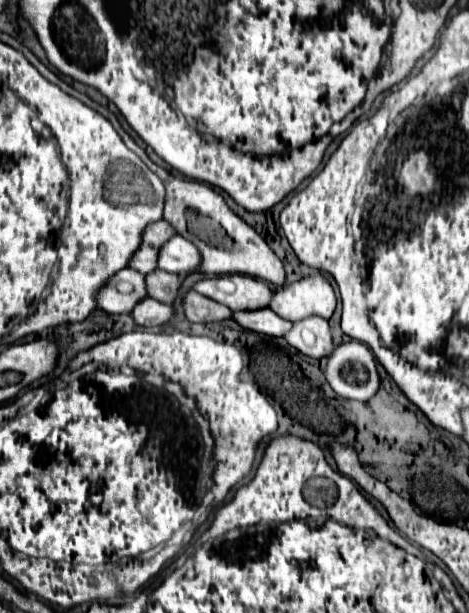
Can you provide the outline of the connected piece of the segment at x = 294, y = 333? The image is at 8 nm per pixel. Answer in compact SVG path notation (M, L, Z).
M308 316L304 320L292 322L292 328L284 336L284 340L302 354L312 356L316 360L328 356L334 350L330 326L320 316Z

